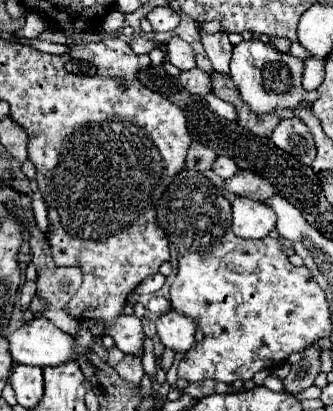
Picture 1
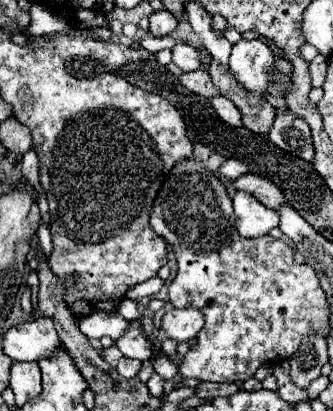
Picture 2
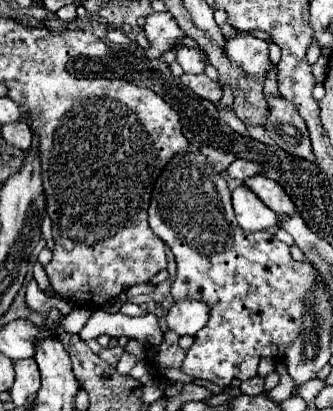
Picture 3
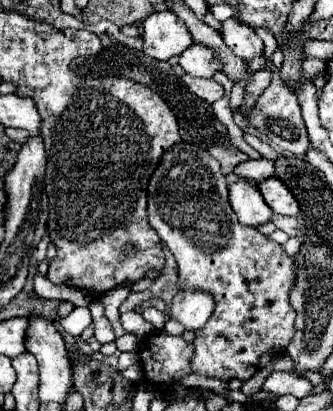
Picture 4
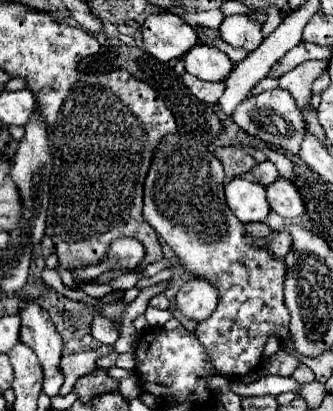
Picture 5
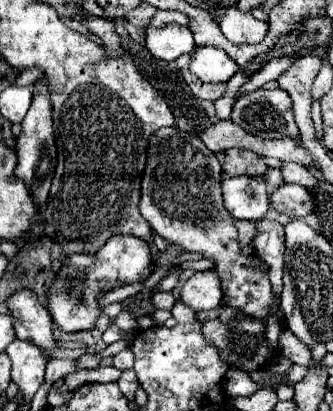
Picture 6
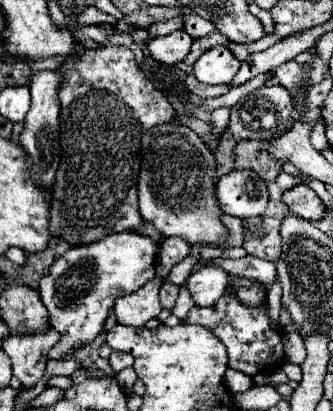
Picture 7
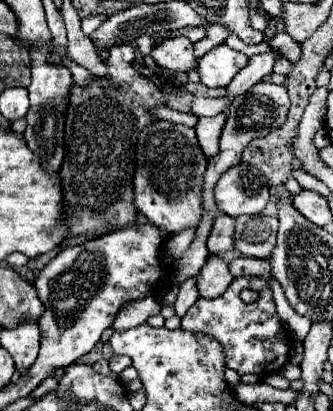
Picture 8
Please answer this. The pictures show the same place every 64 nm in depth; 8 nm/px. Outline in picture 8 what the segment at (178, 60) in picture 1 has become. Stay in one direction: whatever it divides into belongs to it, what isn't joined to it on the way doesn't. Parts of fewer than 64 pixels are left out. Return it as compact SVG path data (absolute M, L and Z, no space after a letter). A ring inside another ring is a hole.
M226 44L216 46L214 50L210 50L208 54L204 54L198 60L200 82L210 88L228 86L230 80L236 76L236 72L240 68L244 68L244 64L248 64L246 54L236 52L236 50L228 48Z

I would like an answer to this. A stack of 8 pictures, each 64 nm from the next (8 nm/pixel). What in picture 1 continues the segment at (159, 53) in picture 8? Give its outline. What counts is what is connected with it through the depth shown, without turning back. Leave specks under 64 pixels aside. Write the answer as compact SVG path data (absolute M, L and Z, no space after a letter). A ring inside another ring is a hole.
M156 6L146 18L152 24L154 32L170 32L180 22L178 12L174 12L170 6Z

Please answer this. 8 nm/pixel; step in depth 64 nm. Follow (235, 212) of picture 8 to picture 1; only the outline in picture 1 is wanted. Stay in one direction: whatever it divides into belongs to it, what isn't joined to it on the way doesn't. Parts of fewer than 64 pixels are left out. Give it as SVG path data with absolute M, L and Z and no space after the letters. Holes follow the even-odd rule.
M236 198L232 204L232 228L240 238L266 238L276 224L276 214L262 202Z

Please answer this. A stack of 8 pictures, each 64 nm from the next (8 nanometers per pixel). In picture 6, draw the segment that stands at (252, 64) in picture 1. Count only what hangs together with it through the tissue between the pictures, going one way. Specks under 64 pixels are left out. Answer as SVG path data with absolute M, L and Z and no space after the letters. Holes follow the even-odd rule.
M228 8L220 22L220 30L232 44L258 44L268 34L268 24L256 20L252 14Z

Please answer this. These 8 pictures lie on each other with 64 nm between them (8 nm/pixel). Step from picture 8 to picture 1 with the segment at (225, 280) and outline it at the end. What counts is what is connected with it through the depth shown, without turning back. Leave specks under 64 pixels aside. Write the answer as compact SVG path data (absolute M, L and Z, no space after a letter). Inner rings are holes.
M170 310L156 320L156 332L166 348L176 354L186 354L194 346L196 322L188 320L188 316L180 316L176 310Z

